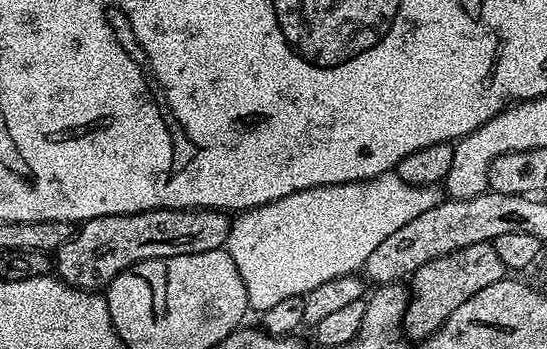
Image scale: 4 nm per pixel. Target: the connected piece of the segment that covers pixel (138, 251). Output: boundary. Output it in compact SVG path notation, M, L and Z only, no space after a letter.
M159 208L134 214L99 216L80 223L67 244L55 251L55 274L69 286L97 292L108 287L119 272L140 262L222 249L228 240L230 225L230 215L224 210Z

